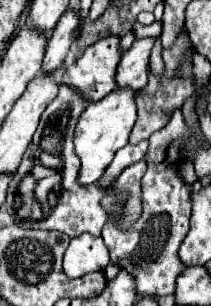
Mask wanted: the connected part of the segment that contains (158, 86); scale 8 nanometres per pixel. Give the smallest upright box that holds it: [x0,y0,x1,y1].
[130,31,194,141]

